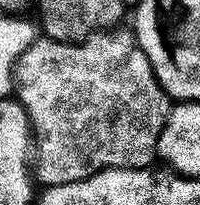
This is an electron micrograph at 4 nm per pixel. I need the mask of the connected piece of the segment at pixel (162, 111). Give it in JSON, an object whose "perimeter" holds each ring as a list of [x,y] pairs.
{"perimeter":[[[120,30],[97,31],[96,34],[88,36],[88,40],[92,42],[92,49],[88,47],[88,49],[78,51],[78,61],[36,61],[36,65],[42,67],[42,73],[36,75],[36,87],[32,87],[32,93],[26,97],[26,103],[20,103],[20,105],[26,113],[30,135],[34,140],[34,179],[37,184],[44,187],[57,187],[58,185],[73,183],[74,181],[82,181],[86,177],[106,169],[151,168],[155,164],[152,162],[157,162],[156,146],[158,145],[158,137],[166,125],[168,114],[172,112],[174,103],[170,96],[164,92],[162,85],[156,80],[154,69],[146,57],[146,53],[142,53],[135,34],[131,30]]]}

